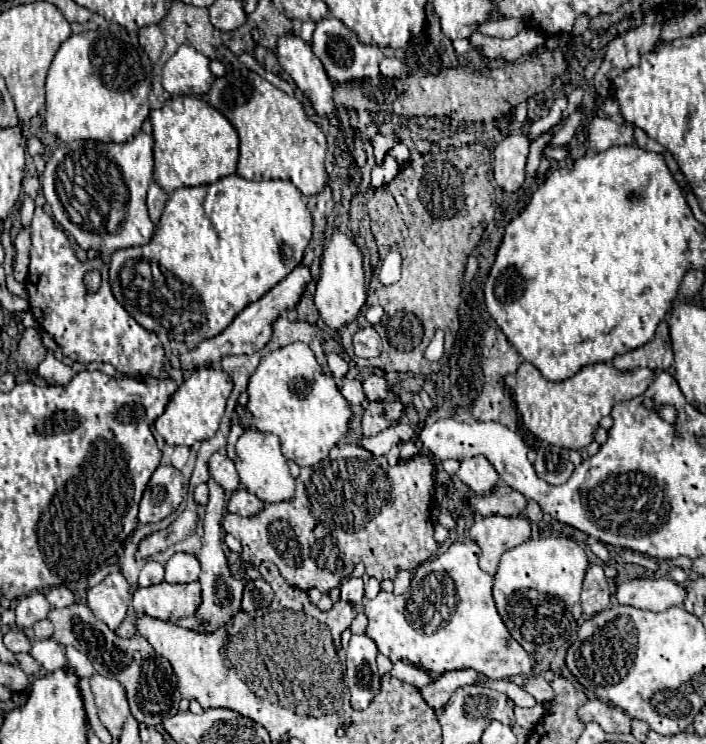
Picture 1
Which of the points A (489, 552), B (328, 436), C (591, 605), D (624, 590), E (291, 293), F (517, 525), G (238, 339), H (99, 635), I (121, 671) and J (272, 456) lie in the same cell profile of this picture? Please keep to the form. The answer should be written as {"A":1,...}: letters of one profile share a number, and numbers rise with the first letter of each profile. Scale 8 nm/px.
{"A":1,"B":2,"C":3,"D":4,"E":5,"F":1,"G":5,"H":6,"I":6,"J":7}

